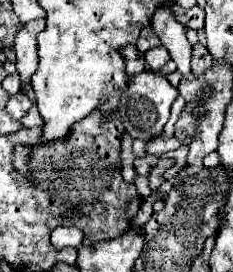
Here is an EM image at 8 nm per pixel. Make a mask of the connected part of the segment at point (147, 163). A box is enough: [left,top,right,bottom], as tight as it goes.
[135,156,159,176]

